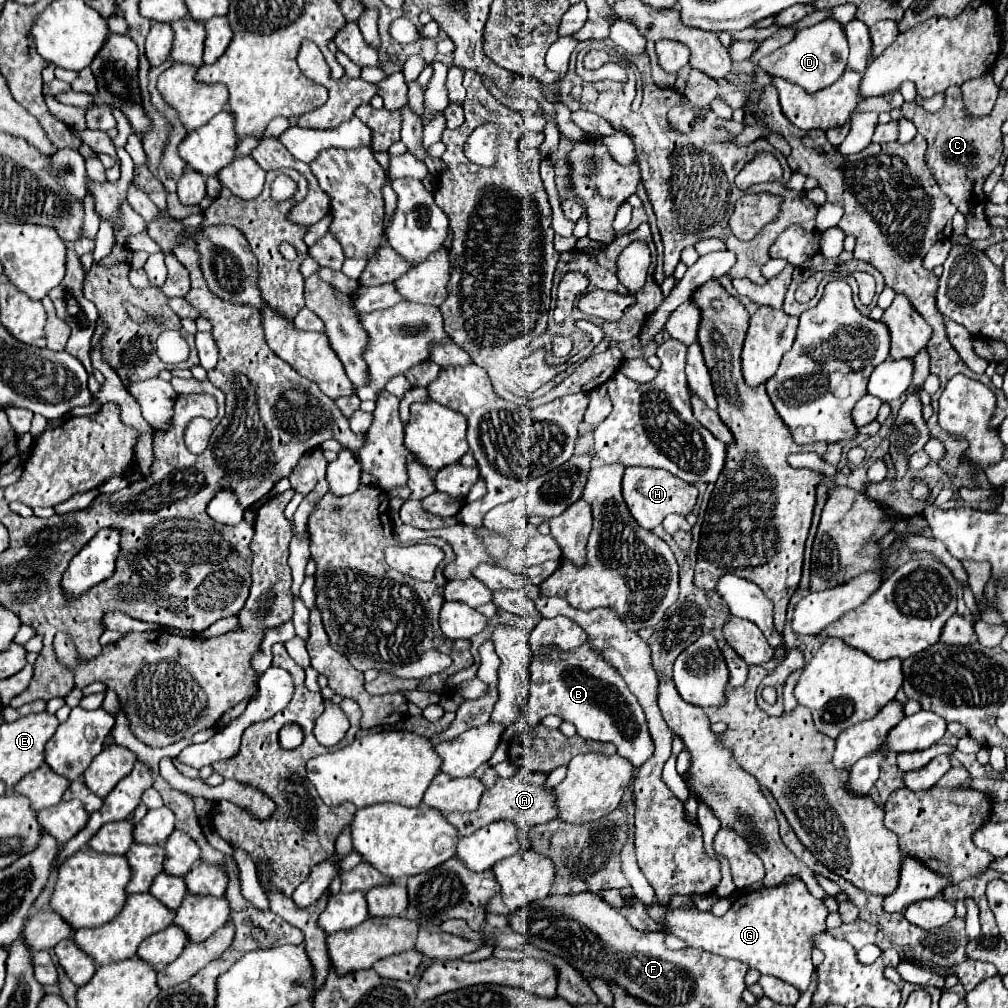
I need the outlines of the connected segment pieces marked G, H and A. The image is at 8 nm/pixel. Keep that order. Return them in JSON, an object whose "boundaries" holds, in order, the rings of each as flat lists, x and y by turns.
{"boundaries":[[[801,879,763,891,741,893,727,915,715,917,711,911,699,911,695,905,671,907,659,905,665,911,661,921,663,933,683,939,691,947,717,953,727,959,737,959,757,969,761,975,779,977,805,993,811,985,815,965,811,951,815,949,813,937,825,931,827,909,821,899,815,899]],[[627,467,623,475,623,497,635,521,651,531,657,525,661,525,669,513,679,513,687,517,697,503,697,487,691,483,683,483,681,479,675,479,669,471,663,469]],[[527,773,525,777,517,779,517,775,509,777,509,779,497,779,493,789,487,789,479,801,479,807,475,811,469,813,449,813,447,819,451,825,457,827,461,837,471,835,473,831,477,831,479,827,485,827,493,821,501,821,501,819,511,819,515,821,521,829,529,829,537,823,545,823,557,817,559,809,555,807,555,791,545,787,547,775,535,775,535,773]]]}

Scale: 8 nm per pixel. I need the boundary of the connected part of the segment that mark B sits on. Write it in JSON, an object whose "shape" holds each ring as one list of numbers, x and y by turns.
{"shape":[[587,643,577,647,577,651,543,647,539,655,533,655,529,671,531,689,528,701,515,723,511,723,511,727,507,727,503,733,505,741,539,725,541,719,548,715,559,715,563,721,571,721,577,735,583,739,613,743,617,753,629,759,635,767,643,765,653,755,653,741,649,737,647,721,637,697,629,691,617,669,611,667]]}

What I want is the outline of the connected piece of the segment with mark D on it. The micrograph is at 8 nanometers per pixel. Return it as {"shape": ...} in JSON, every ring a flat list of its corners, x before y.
{"shape":[[825,19,813,27,801,29,795,39,781,49,773,51,771,55,759,61,759,67,765,69,769,75,785,77,791,83,801,85,807,93,815,93,823,87,833,85,847,67,847,35,843,35,843,25,835,19]]}

